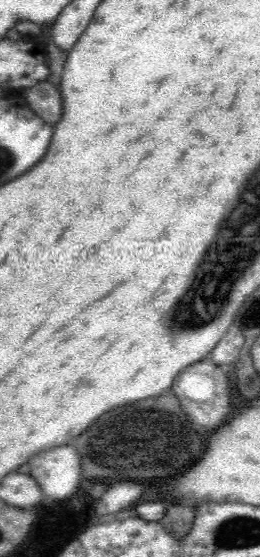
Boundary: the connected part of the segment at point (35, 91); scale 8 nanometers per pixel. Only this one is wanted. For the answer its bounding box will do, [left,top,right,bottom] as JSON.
[20,80,62,124]

